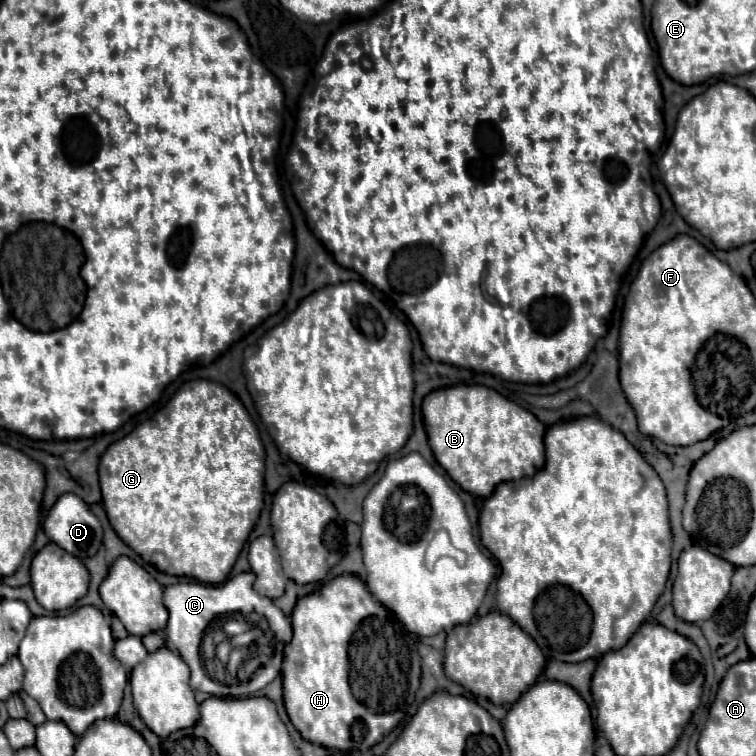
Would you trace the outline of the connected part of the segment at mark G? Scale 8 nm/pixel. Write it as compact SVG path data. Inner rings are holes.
M191 380L183 386L181 392L177 392L171 402L165 406L165 426L159 424L141 424L131 434L127 434L123 440L113 442L101 456L99 462L99 484L103 494L103 506L107 510L109 522L113 530L119 534L119 538L131 546L145 562L155 564L161 572L173 574L173 576L191 576L199 582L207 584L219 584L227 578L229 570L233 568L245 540L249 538L249 532L255 526L255 520L259 518L259 512L263 508L263 474L265 474L265 450L259 438L259 432L247 414L245 406L235 394L229 394L229 390L217 382L211 380Z

